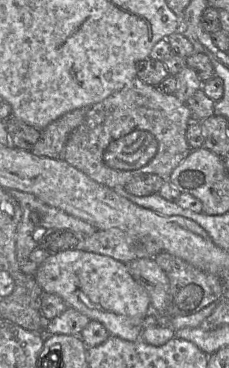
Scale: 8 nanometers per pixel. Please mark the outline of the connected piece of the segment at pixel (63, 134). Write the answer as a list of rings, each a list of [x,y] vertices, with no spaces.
[[[77,108],[51,122],[41,131],[41,136],[31,149],[31,153],[36,156],[62,158],[70,134],[83,121],[89,108]]]

